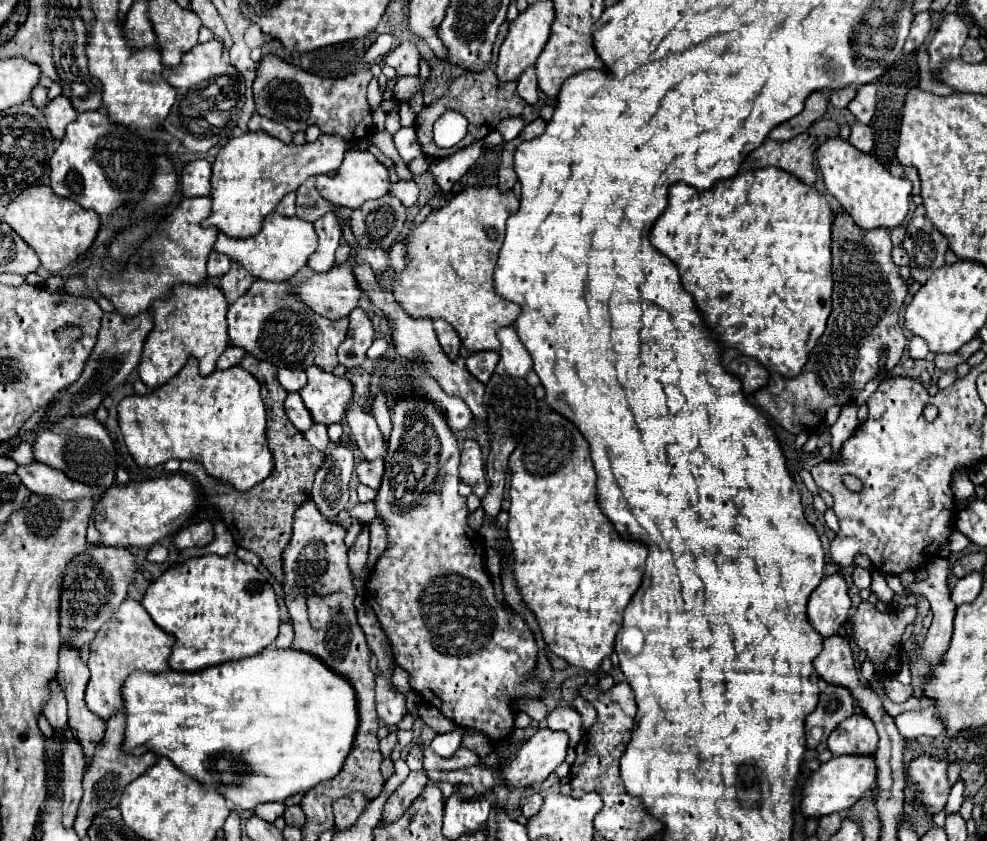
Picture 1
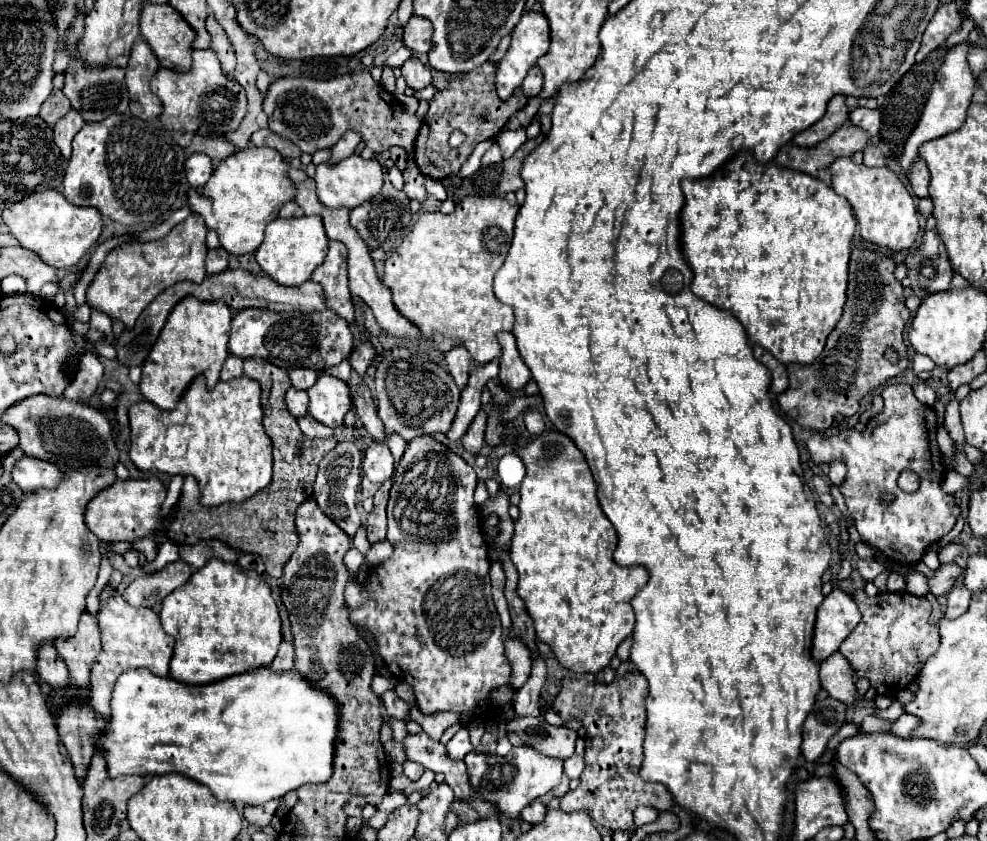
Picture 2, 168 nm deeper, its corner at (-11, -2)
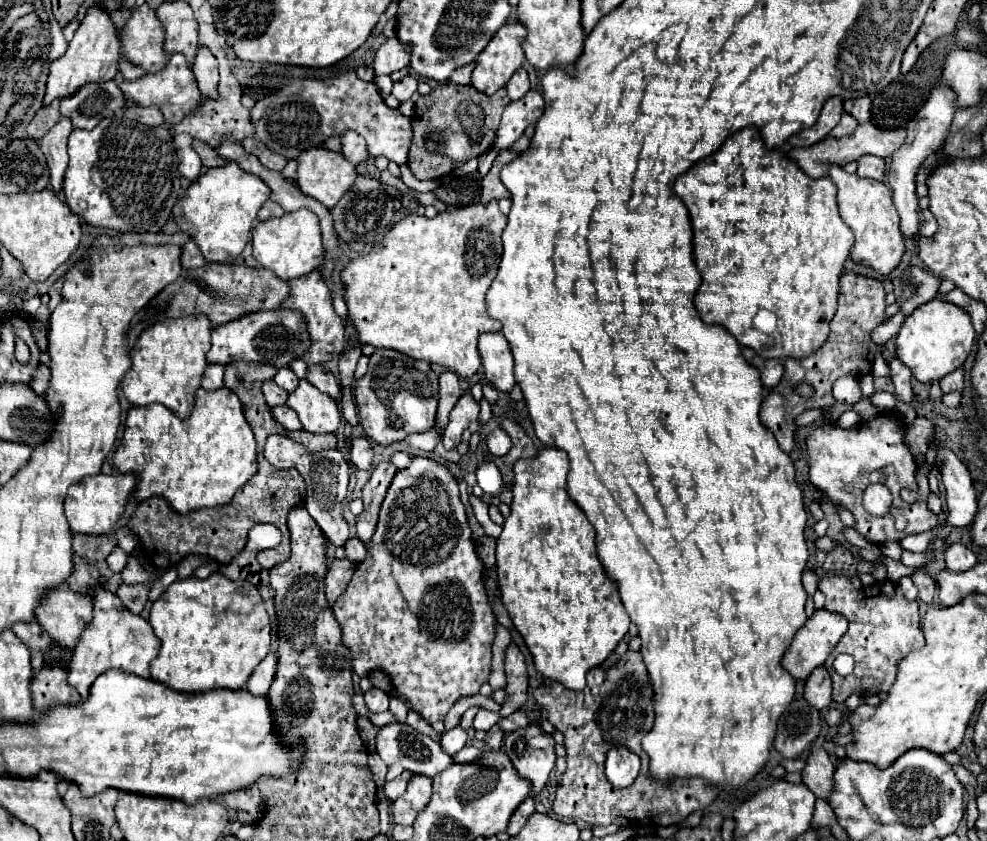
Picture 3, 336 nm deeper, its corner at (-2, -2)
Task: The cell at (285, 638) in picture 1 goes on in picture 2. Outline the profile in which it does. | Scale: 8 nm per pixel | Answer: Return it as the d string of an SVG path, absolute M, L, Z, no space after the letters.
M282 642L280 650L274 658L274 662L270 664L272 672L286 672L294 668L294 644L292 642Z

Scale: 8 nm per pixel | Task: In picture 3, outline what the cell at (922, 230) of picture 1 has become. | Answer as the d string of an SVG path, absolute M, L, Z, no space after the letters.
M911 264L893 280L893 286L895 286L895 302L905 314L911 314L915 308L937 296L939 278Z

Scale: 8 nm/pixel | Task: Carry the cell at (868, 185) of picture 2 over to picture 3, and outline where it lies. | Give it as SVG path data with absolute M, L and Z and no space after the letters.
M831 164L827 176L837 186L839 214L841 214L843 222L855 234L855 244L853 244L853 250L851 250L851 258L855 262L863 262L865 266L871 266L879 274L887 276L899 264L899 260L905 252L903 234L899 230L899 214L893 206L889 186L885 182L879 182L879 180L859 178L857 174L849 174L839 164Z

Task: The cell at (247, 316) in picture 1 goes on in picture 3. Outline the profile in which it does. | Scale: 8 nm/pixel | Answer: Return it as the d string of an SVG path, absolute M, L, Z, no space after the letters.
M279 308L279 310L251 312L247 316L231 320L229 324L215 326L211 334L211 344L213 346L207 354L207 362L229 364L233 360L247 360L247 362L263 362L263 364L273 364L275 368L283 368L289 366L293 360L303 358L305 352L309 352L311 338L307 334L307 322L303 320L301 312Z

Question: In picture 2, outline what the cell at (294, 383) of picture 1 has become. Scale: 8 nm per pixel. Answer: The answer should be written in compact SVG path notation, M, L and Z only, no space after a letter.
M298 368L298 370L292 370L290 372L290 382L294 388L300 388L300 390L308 390L314 382L316 382L318 374L308 370L308 368Z

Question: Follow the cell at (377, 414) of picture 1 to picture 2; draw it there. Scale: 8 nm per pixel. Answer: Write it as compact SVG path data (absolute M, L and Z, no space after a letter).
M392 434L392 436L388 436L388 448L390 448L390 452L392 452L394 460L398 460L400 456L404 456L406 440L404 440L404 438L398 438L396 434Z

